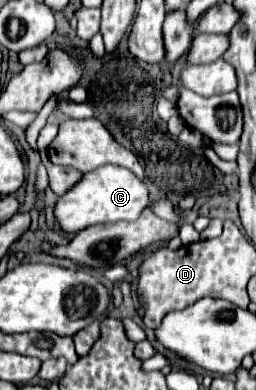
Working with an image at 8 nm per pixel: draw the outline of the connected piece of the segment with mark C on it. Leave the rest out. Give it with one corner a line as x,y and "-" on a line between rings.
99,166
97,170
85,172
81,182
77,182
71,190
67,190
53,208
55,222
65,234
77,234
93,224
101,222
119,222
119,220
135,220
141,210
149,204
149,194
145,184
129,170
121,166

